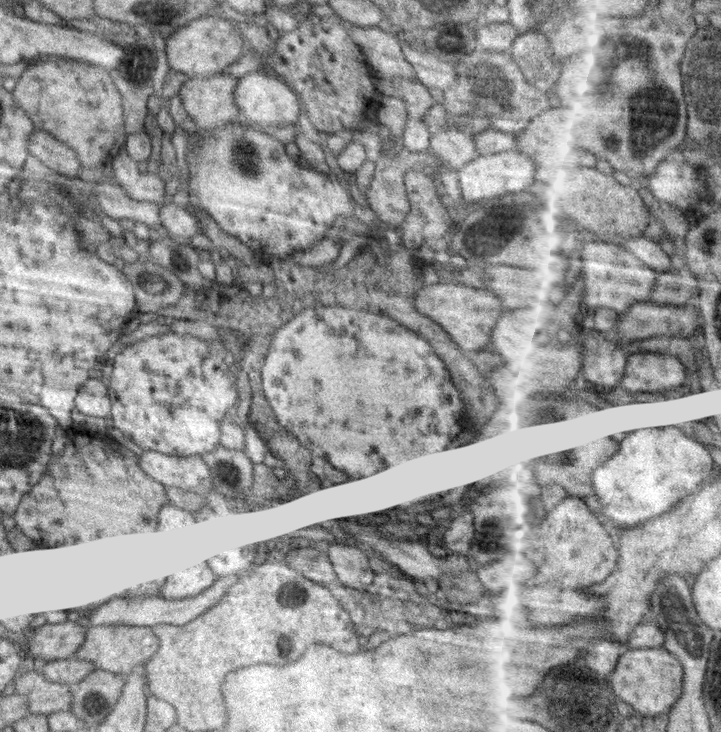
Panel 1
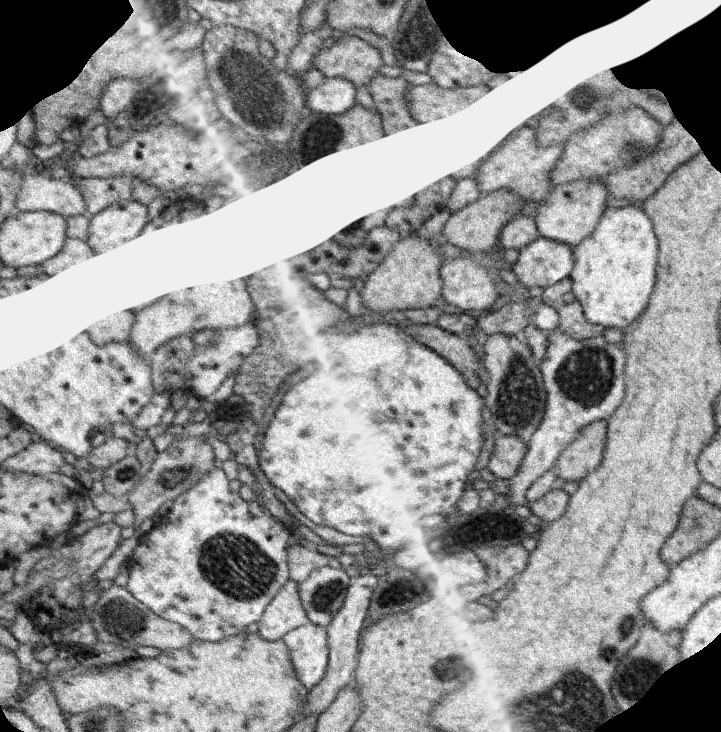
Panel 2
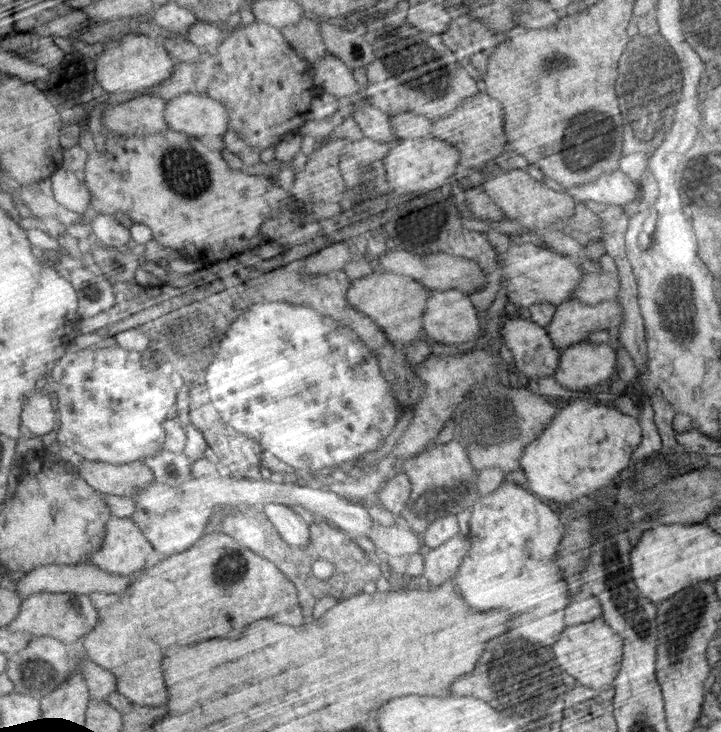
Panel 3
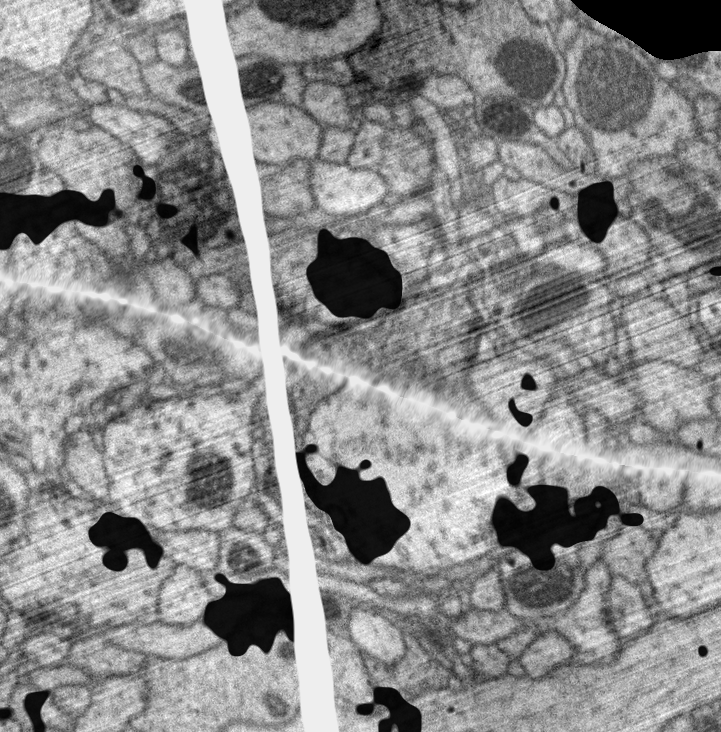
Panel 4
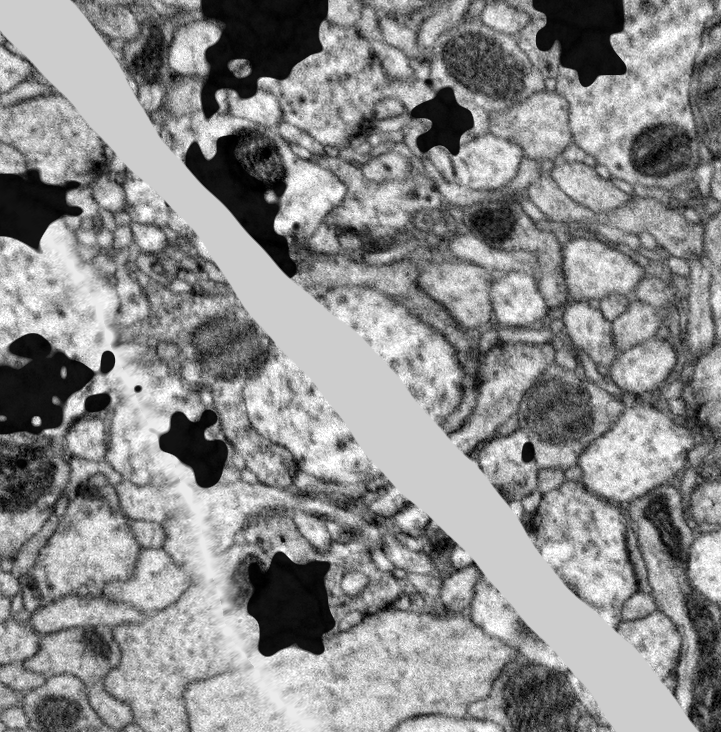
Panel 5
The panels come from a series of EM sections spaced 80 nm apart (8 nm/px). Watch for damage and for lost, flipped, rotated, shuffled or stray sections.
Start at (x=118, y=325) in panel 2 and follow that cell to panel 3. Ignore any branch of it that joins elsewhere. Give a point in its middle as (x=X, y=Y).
(x=143, y=115)

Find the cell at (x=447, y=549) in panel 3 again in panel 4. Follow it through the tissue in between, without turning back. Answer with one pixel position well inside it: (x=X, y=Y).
(x=551, y=651)

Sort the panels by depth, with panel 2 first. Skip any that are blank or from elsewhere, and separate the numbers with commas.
2, 4, 1, 3, 5

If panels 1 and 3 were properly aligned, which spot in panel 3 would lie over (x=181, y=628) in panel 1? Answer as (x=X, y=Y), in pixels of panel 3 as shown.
(x=128, y=600)

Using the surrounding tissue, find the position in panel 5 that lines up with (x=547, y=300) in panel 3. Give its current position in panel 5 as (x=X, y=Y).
(x=621, y=297)

